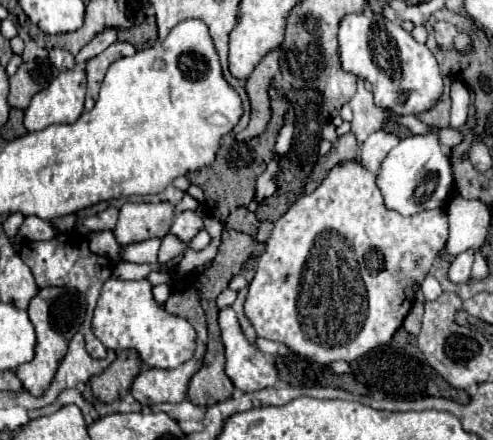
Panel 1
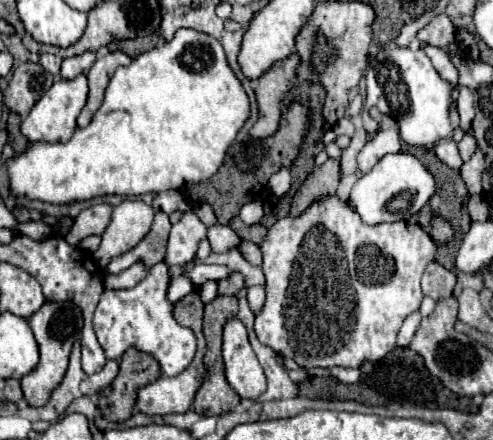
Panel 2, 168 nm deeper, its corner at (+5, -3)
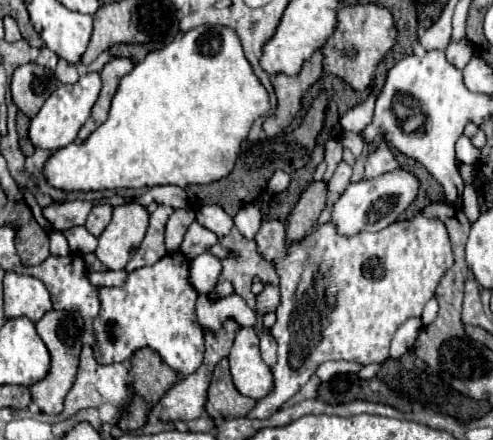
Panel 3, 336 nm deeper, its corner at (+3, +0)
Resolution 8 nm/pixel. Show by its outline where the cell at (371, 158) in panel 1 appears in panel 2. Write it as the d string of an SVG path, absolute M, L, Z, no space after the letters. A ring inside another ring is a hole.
M386 116L380 120L380 130L372 136L372 140L366 142L366 146L358 154L358 168L362 174L370 172L372 166L388 152L398 152L400 150L400 136L396 128L396 120Z

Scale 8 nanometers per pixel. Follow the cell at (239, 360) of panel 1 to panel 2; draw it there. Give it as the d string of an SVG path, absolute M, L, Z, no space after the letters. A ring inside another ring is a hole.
M236 318L224 324L222 356L226 364L226 380L240 398L256 400L266 392L264 370L248 342L244 324Z

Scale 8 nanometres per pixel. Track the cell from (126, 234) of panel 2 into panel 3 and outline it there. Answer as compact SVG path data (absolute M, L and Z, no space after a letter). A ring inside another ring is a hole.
M132 203L112 209L112 221L98 237L96 257L112 271L124 269L148 229L146 207Z

